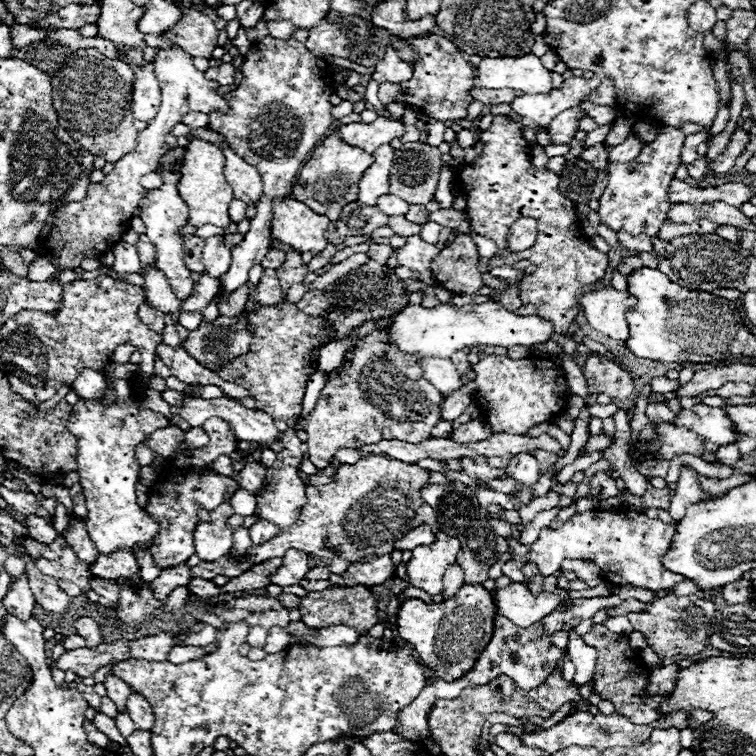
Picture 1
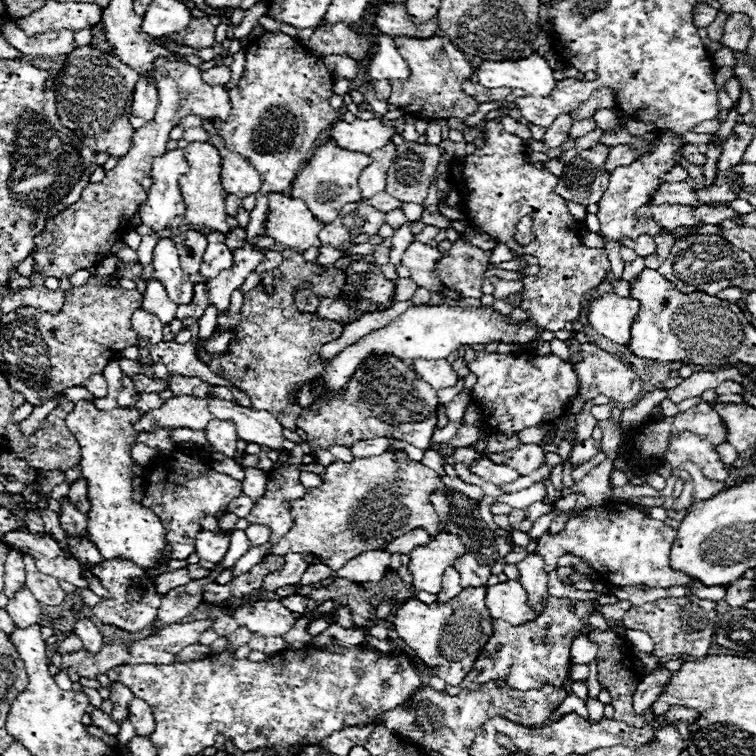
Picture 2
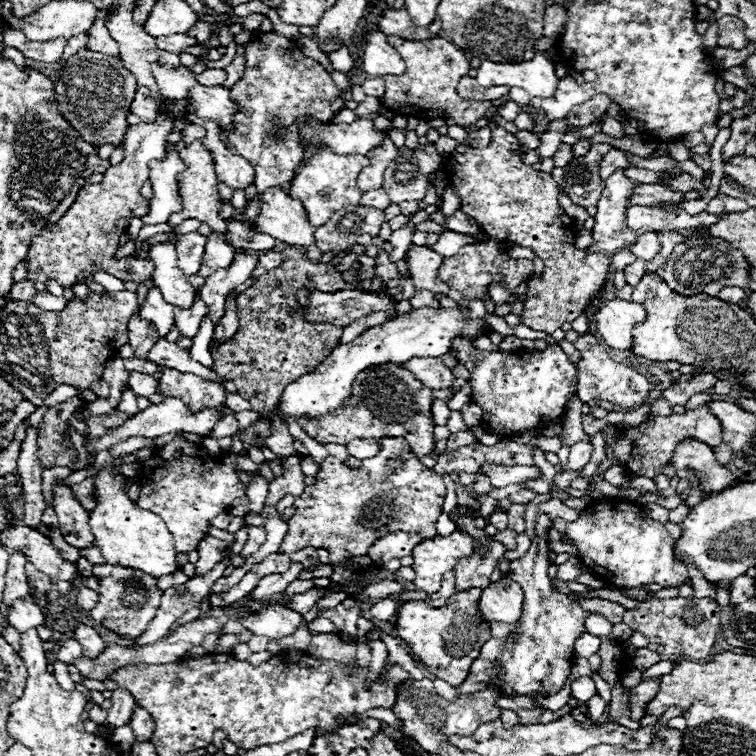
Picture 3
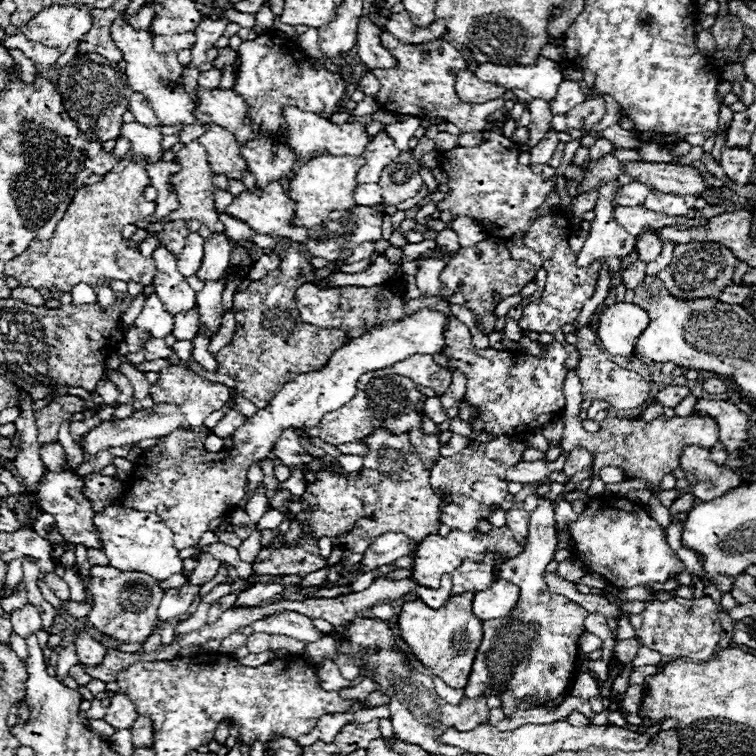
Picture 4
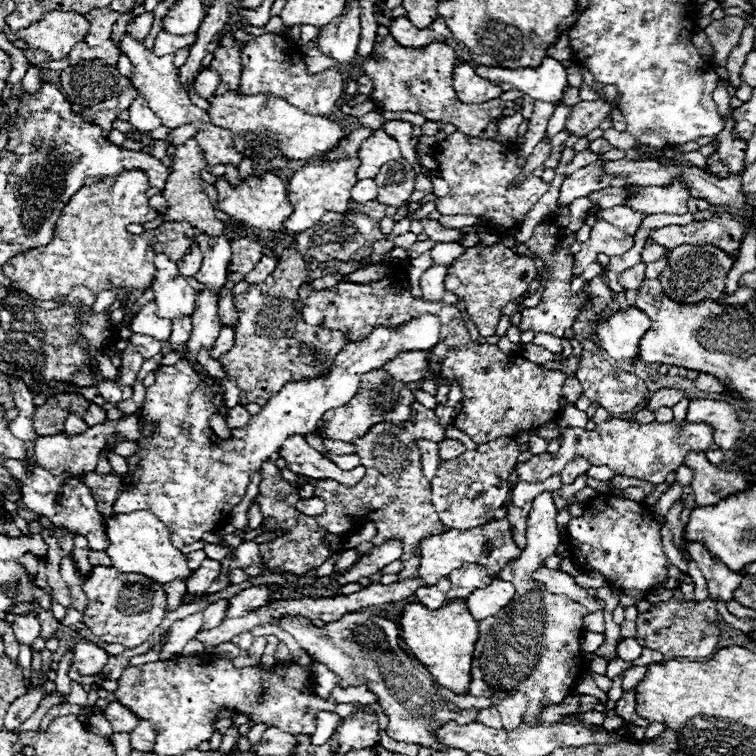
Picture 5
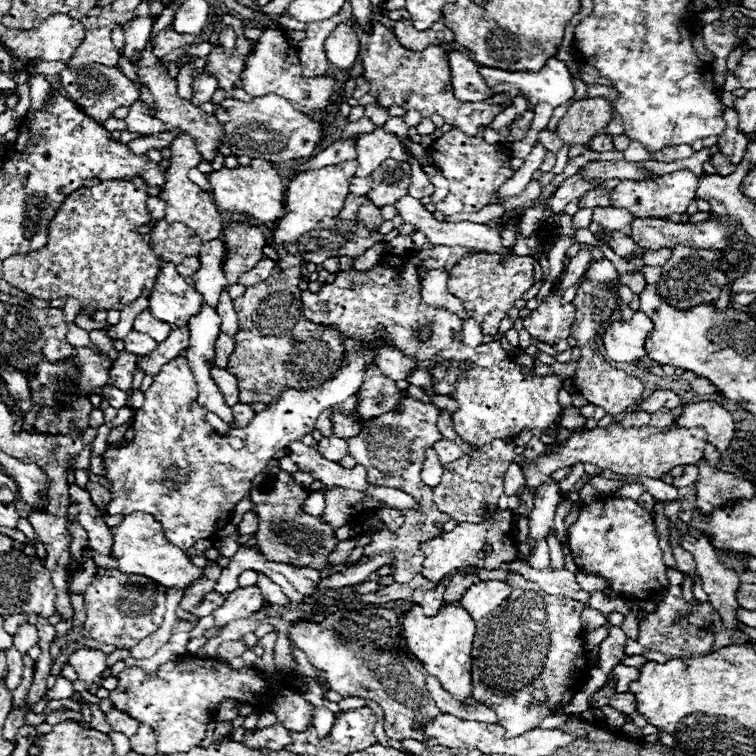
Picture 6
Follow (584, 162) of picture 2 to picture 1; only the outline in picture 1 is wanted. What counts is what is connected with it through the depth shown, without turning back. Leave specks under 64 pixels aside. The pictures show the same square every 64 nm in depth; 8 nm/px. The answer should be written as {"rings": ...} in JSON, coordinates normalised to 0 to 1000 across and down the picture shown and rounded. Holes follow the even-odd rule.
{"rings":[[[788,190],[762,212],[751,212],[741,241],[741,254],[762,270],[791,265],[804,246],[804,196]],[[765,214],[772,214],[772,220],[765,220]]]}

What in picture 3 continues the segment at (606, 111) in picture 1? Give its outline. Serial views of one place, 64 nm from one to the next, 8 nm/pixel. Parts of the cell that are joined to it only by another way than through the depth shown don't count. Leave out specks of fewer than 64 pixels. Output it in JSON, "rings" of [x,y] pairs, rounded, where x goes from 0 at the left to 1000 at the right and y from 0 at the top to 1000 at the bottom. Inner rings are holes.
{"rings":[[[799,153],[794,159],[796,159],[796,177],[810,180],[810,183],[825,183],[828,180],[828,175],[823,172],[823,164],[817,159],[799,156]]]}

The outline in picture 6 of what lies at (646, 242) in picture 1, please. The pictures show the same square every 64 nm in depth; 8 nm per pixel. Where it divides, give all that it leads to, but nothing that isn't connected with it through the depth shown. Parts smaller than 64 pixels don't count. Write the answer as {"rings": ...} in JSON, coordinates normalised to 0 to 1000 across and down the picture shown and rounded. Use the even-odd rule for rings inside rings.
{"rings":[[[873,328],[873,331],[854,331],[852,333],[852,347],[854,352],[878,352],[889,341],[889,331]]]}

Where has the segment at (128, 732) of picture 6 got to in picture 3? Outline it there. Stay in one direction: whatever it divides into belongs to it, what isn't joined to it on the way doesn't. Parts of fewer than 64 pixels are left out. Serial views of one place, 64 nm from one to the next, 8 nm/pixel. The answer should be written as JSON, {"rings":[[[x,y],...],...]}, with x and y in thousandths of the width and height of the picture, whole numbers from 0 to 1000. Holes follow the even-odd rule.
{"rings":[[[151,913],[148,915],[148,937],[143,937],[143,958],[148,960],[164,960],[175,952],[175,944],[177,944],[177,937],[180,937],[180,929],[175,923],[175,918],[169,913]]]}

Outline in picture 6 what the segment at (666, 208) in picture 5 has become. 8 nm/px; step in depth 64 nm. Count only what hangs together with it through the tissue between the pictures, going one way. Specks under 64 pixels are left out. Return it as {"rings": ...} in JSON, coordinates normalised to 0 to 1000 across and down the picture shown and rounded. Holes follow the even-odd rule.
{"rings":[[[894,225],[865,238],[847,238],[847,241],[820,238],[820,243],[807,254],[807,267],[815,275],[825,275],[833,283],[852,286],[852,288],[862,288],[862,286],[873,288],[873,286],[886,286],[892,280],[905,283],[907,272],[921,262],[921,246],[923,246],[923,235],[913,225]]]}

